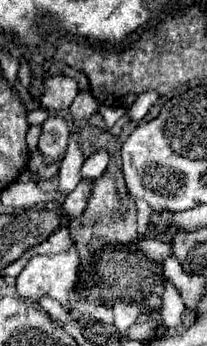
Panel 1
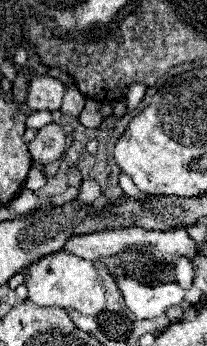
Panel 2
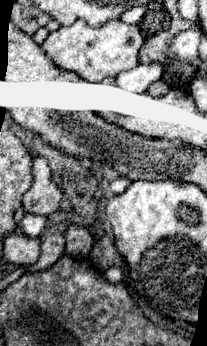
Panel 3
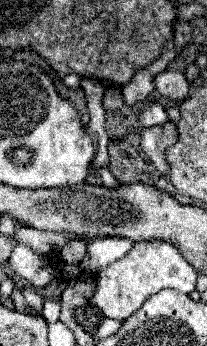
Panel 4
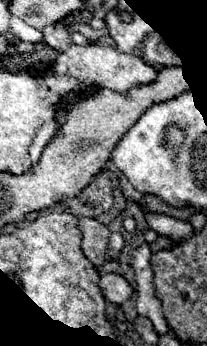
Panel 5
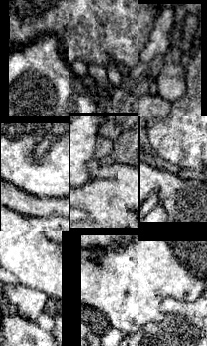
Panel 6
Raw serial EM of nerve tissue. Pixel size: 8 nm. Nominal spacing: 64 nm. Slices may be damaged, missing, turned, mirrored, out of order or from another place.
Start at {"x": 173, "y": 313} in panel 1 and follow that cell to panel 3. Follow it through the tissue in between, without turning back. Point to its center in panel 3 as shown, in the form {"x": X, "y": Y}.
{"x": 205, "y": 91}

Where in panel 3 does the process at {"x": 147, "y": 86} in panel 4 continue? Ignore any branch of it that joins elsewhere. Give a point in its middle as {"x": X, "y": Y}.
{"x": 51, "y": 246}

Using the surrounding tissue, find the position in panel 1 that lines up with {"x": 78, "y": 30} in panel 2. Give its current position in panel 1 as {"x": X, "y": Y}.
{"x": 95, "y": 28}

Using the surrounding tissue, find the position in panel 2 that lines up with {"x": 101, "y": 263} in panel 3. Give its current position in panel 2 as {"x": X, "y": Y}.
{"x": 121, "y": 95}

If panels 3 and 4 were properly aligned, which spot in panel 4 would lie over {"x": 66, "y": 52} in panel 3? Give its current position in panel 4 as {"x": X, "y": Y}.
{"x": 169, "y": 268}

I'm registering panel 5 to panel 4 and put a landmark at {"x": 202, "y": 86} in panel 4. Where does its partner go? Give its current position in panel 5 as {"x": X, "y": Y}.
{"x": 98, "y": 304}

